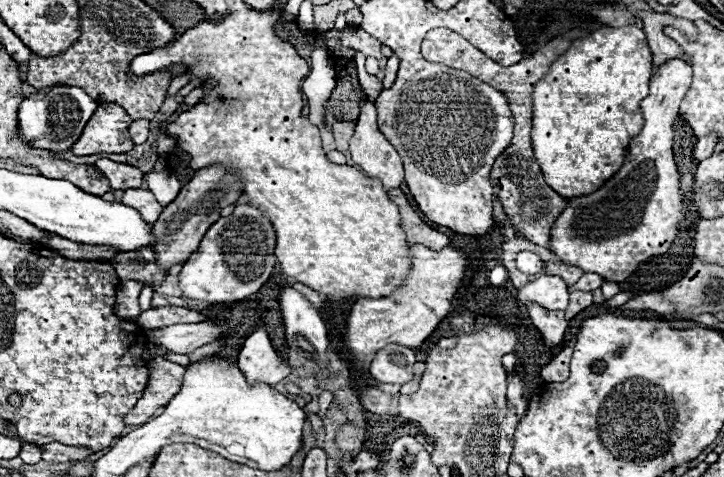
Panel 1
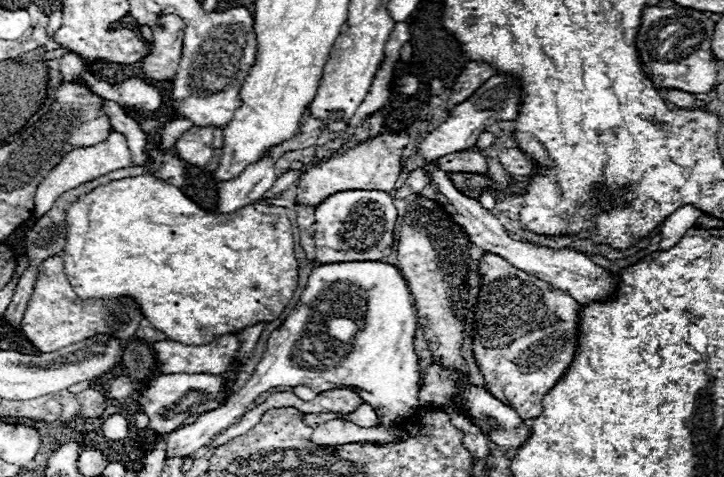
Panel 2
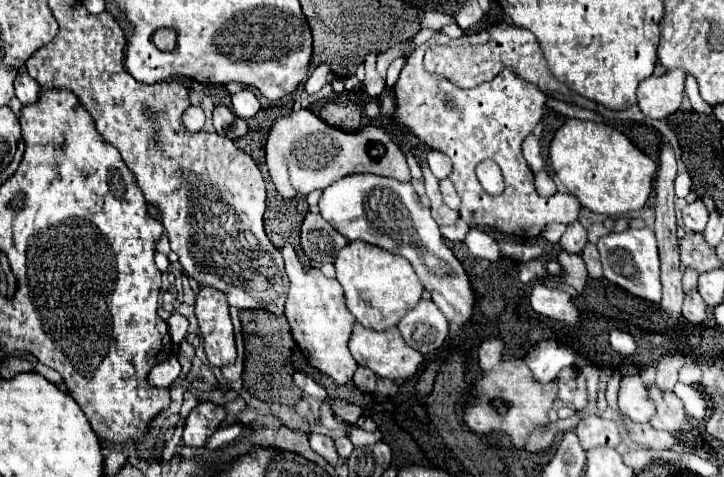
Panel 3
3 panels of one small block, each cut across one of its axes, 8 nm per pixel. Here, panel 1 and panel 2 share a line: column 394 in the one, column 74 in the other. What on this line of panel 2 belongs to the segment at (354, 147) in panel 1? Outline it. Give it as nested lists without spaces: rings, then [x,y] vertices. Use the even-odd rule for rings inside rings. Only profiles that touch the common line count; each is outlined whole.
[[[112,132],[112,136],[108,136],[108,140],[92,146],[92,148],[76,148],[72,150],[62,162],[60,166],[56,166],[40,184],[38,192],[36,192],[36,204],[34,204],[34,218],[40,218],[42,214],[48,212],[48,208],[52,208],[52,204],[66,192],[72,190],[84,182],[96,180],[98,176],[104,176],[112,170],[120,170],[120,168],[130,168],[134,166],[130,150],[128,150],[128,142],[126,136],[120,132]]]

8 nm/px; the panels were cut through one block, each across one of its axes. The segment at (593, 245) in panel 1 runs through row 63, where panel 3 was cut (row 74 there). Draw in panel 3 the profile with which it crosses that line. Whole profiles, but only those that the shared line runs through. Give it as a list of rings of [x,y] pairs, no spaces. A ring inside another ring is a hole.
[[[668,70],[664,76],[650,76],[640,82],[636,96],[638,106],[648,118],[666,118],[674,114],[682,102],[686,72]]]

